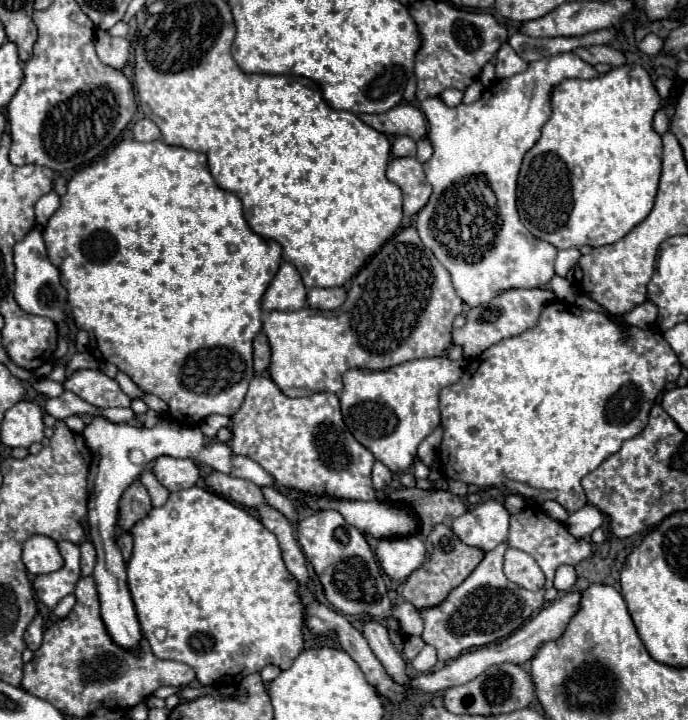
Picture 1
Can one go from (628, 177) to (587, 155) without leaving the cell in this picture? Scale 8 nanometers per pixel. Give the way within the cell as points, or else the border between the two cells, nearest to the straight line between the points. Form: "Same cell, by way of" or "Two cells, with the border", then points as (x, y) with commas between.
Same cell, by way of (627, 177), (612, 140)

